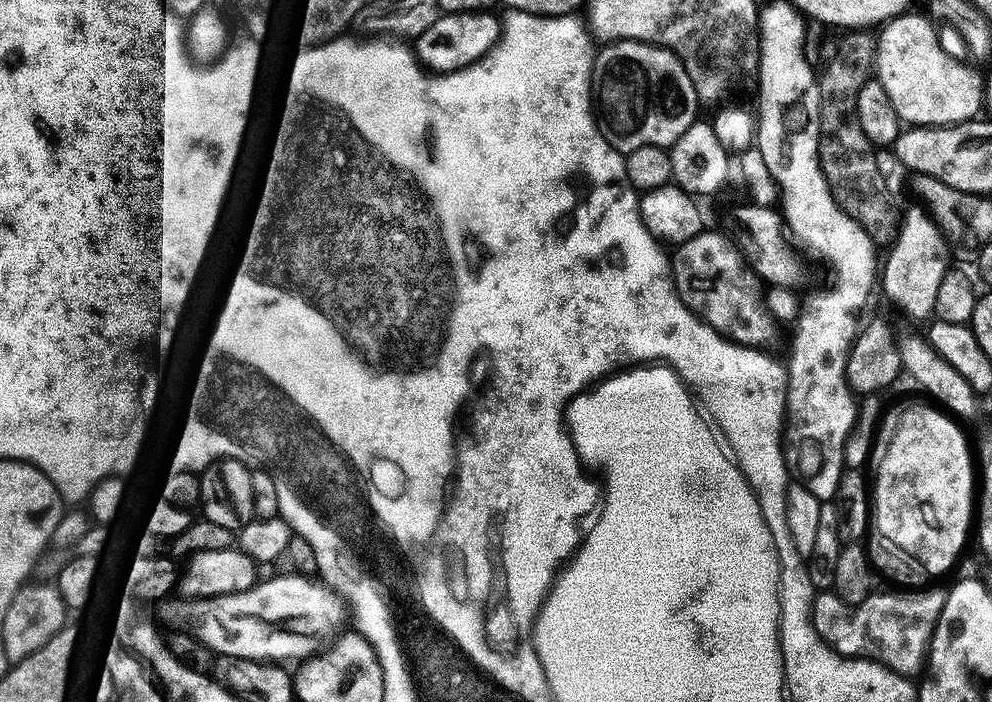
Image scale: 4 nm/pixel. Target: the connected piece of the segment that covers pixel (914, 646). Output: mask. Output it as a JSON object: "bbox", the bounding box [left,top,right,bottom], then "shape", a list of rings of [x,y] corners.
{"bbox":[812,586,948,677],"shape":[[[925,586],[915,590],[892,590],[867,596],[861,604],[845,604],[835,591],[824,590],[812,602],[812,625],[818,630],[820,638],[831,644],[836,651],[844,656],[875,660],[878,664],[885,664],[892,672],[899,672],[901,676],[915,677],[915,672],[925,667],[928,649],[932,642],[932,631],[936,629],[938,618],[944,609],[948,597],[942,587]]]}

